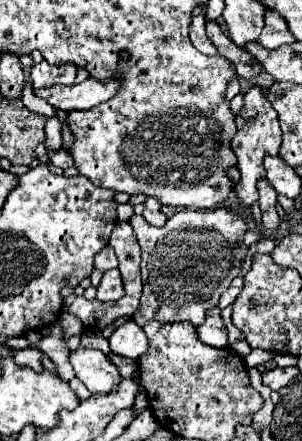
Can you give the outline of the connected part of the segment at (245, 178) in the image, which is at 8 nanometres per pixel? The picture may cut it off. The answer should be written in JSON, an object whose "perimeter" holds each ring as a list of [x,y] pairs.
{"perimeter":[[[249,88],[245,92],[245,104],[241,112],[237,114],[237,136],[231,142],[233,152],[237,156],[237,168],[241,172],[241,180],[235,186],[235,196],[243,206],[251,206],[257,202],[257,180],[265,178],[265,168],[263,168],[263,158],[267,155],[277,156],[279,146],[281,146],[281,126],[277,120],[277,112],[269,104],[269,100],[263,96],[261,88]]]}

